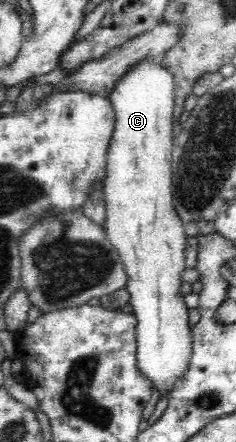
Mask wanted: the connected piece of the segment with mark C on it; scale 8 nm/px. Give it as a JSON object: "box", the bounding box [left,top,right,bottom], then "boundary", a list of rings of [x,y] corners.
{"box":[103,61,191,399],"boundary":[[[140,61],[133,69],[130,69],[119,81],[113,86],[114,90],[111,90],[109,100],[112,108],[115,112],[115,129],[111,136],[111,141],[108,152],[106,155],[106,176],[103,180],[103,193],[106,207],[106,220],[105,220],[105,233],[107,234],[107,240],[112,244],[114,249],[118,251],[120,255],[120,261],[122,266],[126,270],[126,286],[124,289],[128,291],[128,303],[132,306],[134,319],[136,319],[136,358],[138,373],[142,374],[142,377],[150,381],[152,390],[155,389],[159,393],[159,399],[163,397],[169,398],[173,388],[181,381],[183,374],[187,370],[189,365],[189,358],[191,357],[191,328],[188,323],[188,308],[184,303],[184,295],[180,293],[180,287],[182,286],[184,279],[184,269],[187,268],[185,265],[185,248],[186,248],[186,237],[185,225],[179,216],[175,213],[173,205],[173,170],[172,170],[172,157],[173,157],[173,109],[174,109],[174,79],[170,71],[166,69],[166,66],[162,66],[160,61]]]}

